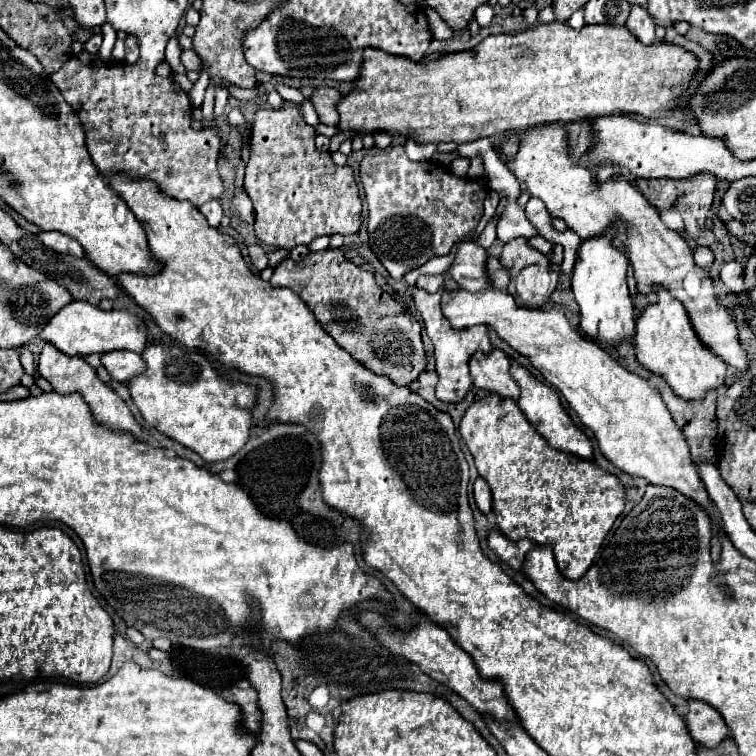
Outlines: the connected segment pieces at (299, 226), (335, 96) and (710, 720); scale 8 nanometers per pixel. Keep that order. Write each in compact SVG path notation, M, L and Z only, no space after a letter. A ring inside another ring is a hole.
M285 103L281 109L263 109L255 115L249 143L251 159L245 171L245 191L255 209L255 233L259 241L271 247L293 249L297 245L309 245L321 235L351 235L361 229L361 199L351 167L339 167L331 161L329 153L315 149L315 129L307 125L299 109L293 103Z
M317 87L309 99L311 99L311 103L313 103L313 107L315 107L321 123L325 123L325 125L337 125L335 105L341 99L341 93L337 89Z
M689 701L689 711L683 717L687 723L687 729L691 733L691 737L701 745L701 747L715 747L719 745L727 735L729 729L721 717L719 711L715 711L715 707L707 705L705 701Z

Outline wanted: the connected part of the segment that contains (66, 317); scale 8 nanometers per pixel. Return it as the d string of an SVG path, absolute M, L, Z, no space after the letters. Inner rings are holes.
M71 301L55 317L47 321L37 339L47 341L61 349L65 355L89 355L89 353L109 353L117 349L127 349L133 353L143 353L147 347L147 329L143 321L127 311L101 311L87 301Z

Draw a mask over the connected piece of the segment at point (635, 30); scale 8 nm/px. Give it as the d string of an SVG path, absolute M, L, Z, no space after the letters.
M635 5L631 9L631 15L625 25L641 43L647 43L647 45L655 43L655 23L653 23L651 15L647 13L647 9Z

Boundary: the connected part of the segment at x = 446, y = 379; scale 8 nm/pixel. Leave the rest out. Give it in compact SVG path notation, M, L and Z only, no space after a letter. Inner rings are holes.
M415 287L412 297L417 311L421 313L423 321L425 321L427 335L431 337L431 341L435 345L435 371L439 375L435 397L439 401L443 401L443 403L457 403L457 401L463 401L463 397L473 389L473 381L471 381L471 375L469 375L469 359L471 359L471 355L475 351L489 353L491 343L489 343L485 325L473 325L469 329L463 329L463 331L451 329L449 321L443 317L443 311L441 311L441 295L443 295L443 289L439 293L430 294Z

